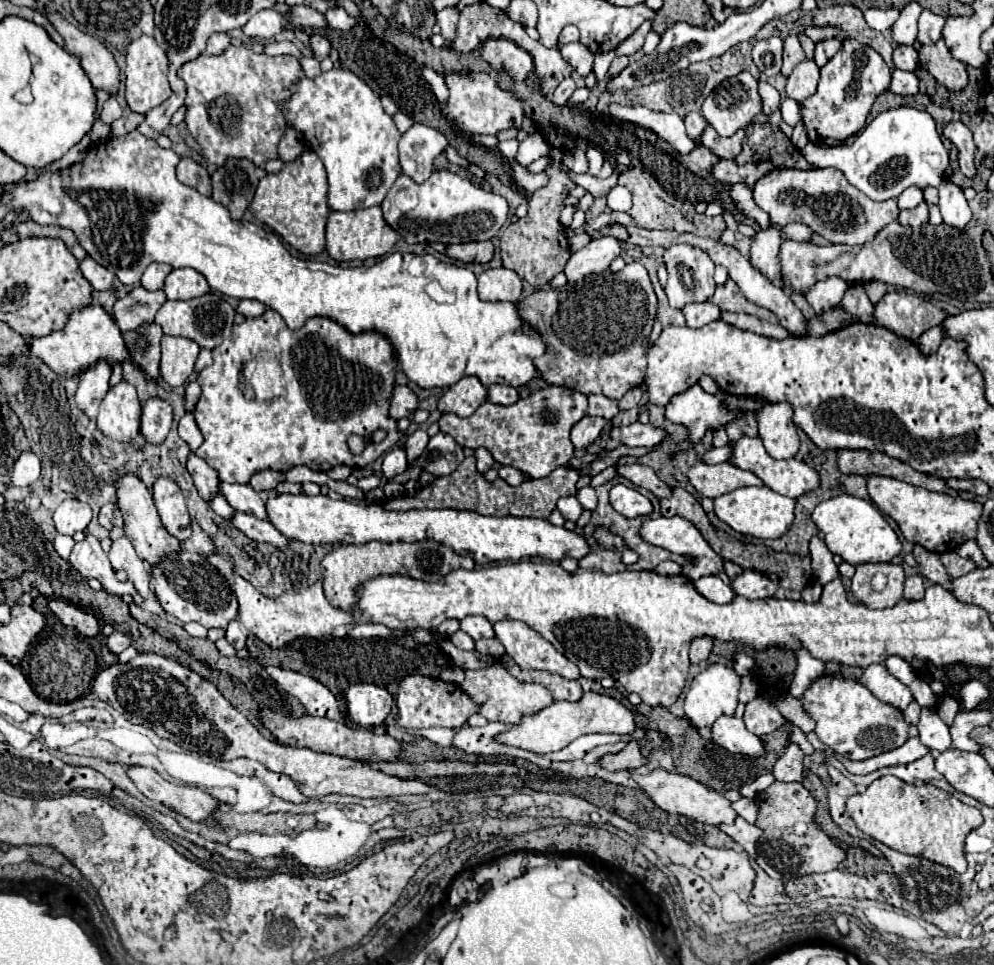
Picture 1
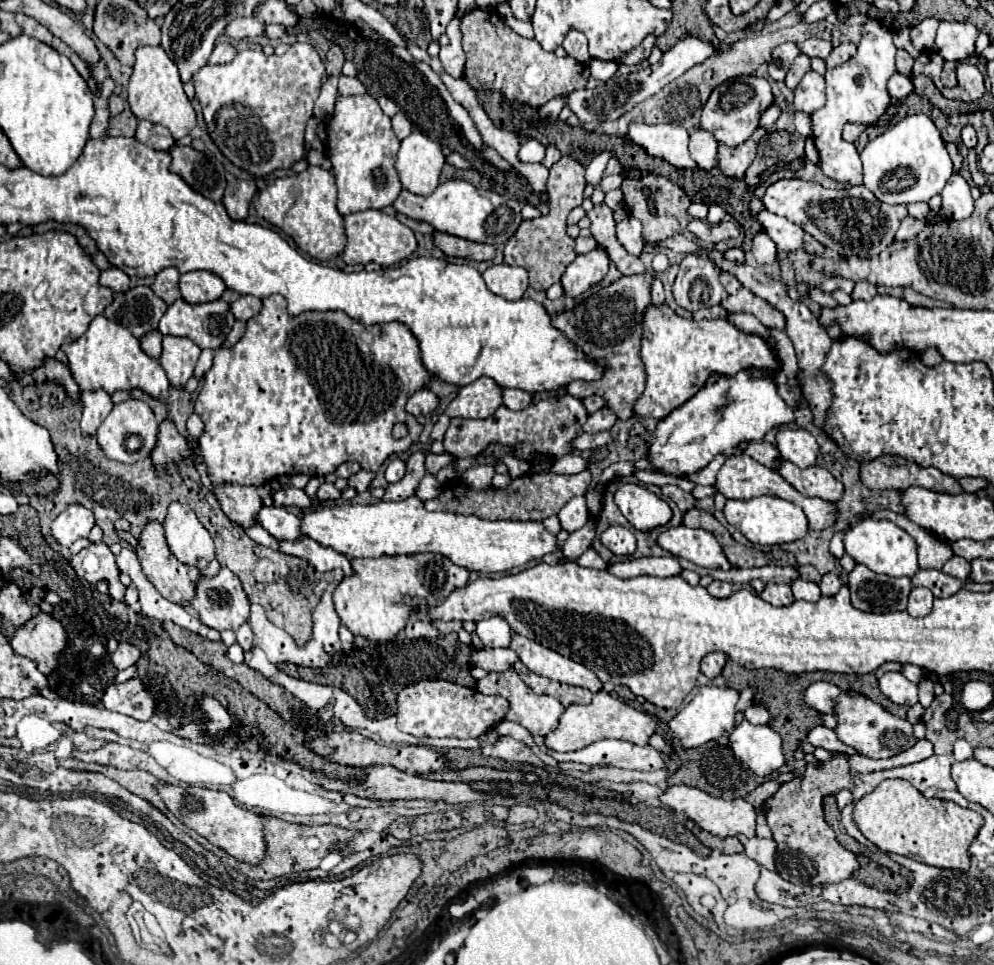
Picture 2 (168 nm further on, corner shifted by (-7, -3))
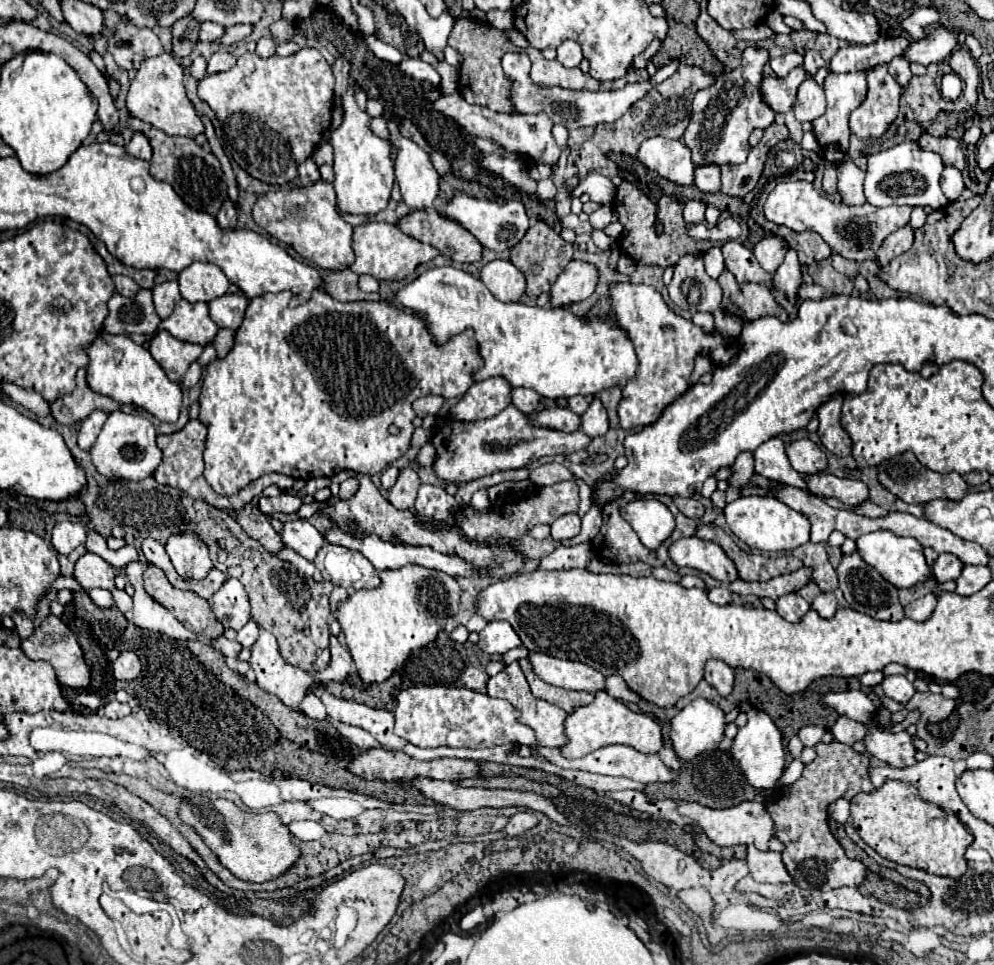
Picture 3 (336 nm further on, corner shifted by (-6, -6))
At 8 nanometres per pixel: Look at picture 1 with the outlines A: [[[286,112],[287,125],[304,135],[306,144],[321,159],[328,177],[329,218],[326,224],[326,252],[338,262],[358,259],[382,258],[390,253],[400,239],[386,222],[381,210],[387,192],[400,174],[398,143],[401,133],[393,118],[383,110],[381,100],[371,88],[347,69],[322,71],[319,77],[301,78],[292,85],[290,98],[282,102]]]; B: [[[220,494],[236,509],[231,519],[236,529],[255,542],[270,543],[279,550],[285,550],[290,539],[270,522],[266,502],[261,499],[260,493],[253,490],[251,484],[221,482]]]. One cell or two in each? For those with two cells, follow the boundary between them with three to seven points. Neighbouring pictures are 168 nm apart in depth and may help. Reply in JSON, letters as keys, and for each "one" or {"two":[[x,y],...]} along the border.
{"A":{"two":[[380,206],[373,205],[347,211],[330,210]]},"B":{"two":[[236,511],[239,510],[268,520]]}}

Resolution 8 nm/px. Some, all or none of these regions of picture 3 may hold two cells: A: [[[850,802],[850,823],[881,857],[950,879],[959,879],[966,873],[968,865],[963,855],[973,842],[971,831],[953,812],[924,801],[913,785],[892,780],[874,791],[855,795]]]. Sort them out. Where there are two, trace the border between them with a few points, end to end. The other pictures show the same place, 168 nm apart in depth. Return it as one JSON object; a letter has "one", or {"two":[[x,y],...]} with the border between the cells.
{"A":"one"}

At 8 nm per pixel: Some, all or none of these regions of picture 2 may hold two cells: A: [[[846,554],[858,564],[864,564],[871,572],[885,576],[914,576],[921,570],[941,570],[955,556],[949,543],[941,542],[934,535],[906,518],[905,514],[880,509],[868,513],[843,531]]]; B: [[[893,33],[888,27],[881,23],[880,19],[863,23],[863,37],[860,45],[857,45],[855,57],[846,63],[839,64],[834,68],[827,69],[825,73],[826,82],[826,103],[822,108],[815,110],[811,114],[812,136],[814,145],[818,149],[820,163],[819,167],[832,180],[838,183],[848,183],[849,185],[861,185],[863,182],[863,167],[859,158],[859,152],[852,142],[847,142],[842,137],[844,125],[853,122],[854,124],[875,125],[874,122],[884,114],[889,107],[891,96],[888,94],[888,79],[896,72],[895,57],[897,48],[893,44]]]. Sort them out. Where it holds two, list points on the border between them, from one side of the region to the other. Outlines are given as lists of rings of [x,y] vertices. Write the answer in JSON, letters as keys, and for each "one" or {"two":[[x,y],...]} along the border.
{"A":{"two":[[865,517],[890,519],[901,527],[915,542],[916,559],[919,568]]},"B":"one"}

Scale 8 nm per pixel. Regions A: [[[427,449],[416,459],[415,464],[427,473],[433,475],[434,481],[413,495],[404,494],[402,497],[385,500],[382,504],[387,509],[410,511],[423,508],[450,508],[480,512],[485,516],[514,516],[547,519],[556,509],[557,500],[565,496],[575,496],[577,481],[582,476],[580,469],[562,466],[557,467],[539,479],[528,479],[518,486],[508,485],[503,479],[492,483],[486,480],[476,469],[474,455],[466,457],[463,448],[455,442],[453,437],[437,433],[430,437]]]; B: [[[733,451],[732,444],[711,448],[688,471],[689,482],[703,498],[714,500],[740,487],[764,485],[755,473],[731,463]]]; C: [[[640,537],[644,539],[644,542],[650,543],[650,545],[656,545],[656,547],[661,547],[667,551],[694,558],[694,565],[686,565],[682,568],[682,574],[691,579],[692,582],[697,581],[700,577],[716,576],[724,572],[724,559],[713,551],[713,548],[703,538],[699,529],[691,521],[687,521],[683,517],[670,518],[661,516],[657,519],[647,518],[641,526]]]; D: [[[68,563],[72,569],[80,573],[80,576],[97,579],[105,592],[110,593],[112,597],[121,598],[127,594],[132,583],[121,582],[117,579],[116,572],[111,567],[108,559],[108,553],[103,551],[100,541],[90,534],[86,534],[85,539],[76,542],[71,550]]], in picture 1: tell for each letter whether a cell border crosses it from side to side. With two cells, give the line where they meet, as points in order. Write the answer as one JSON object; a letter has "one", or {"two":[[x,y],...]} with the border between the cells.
{"A":{"two":[[465,456],[453,472],[434,478]]},"B":{"two":[[729,460],[716,463],[701,461]]},"C":"one","D":"one"}

